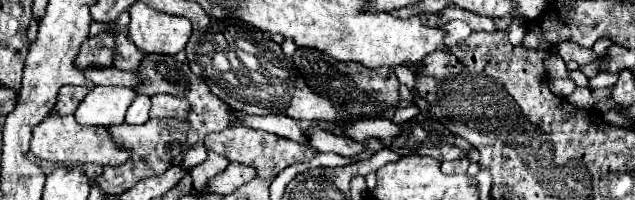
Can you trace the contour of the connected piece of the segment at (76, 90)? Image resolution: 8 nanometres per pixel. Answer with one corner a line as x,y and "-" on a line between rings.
64,85
64,89
60,89
58,93
58,101
54,111
60,115
70,115
76,111
76,105
80,105
80,101
84,99
84,95
90,89
84,85

